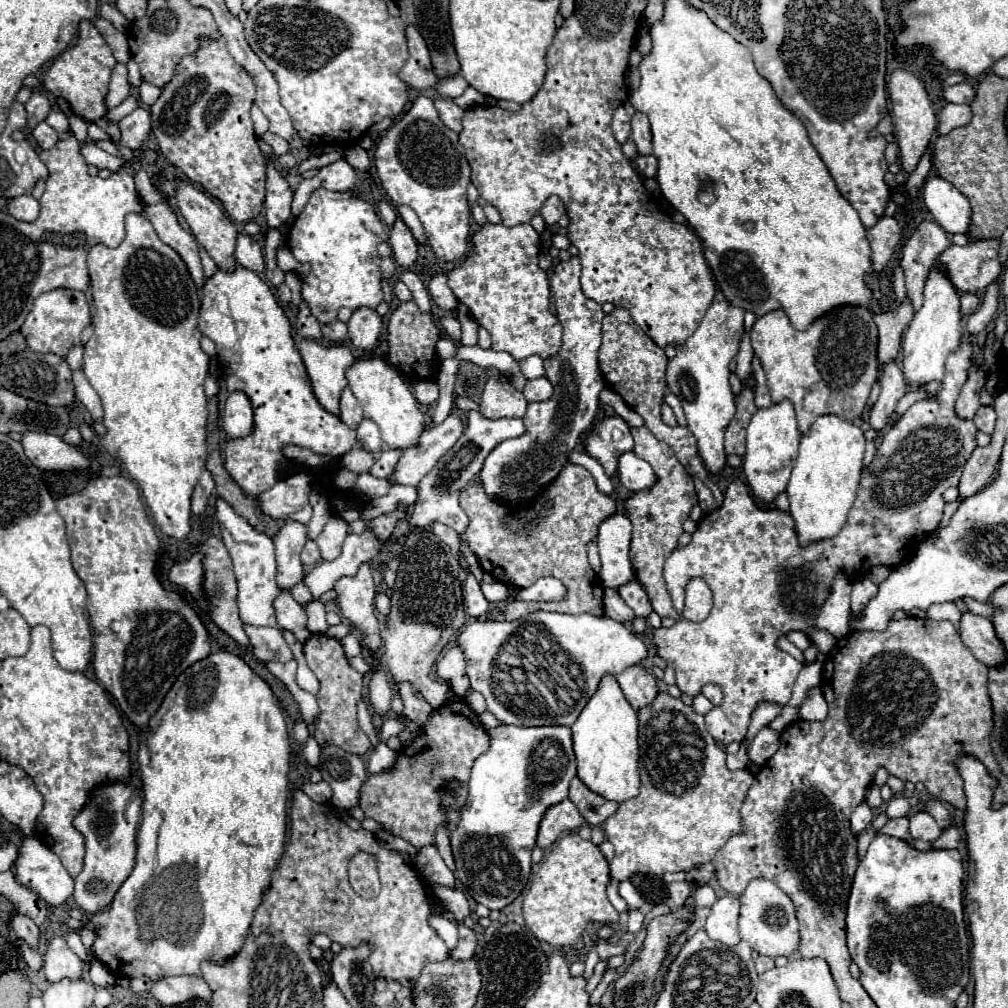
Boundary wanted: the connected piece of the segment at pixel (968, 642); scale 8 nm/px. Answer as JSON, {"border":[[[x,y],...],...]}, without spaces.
{"border":[[[970,611],[962,613],[960,639],[984,665],[1000,665],[1006,659],[1004,645],[996,637],[992,621],[986,617],[974,615]]]}

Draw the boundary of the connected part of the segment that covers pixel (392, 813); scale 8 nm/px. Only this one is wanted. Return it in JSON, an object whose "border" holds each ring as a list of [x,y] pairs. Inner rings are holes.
{"border":[[[456,645],[448,649],[438,659],[436,669],[442,679],[450,679],[456,699],[448,705],[440,705],[432,713],[430,723],[420,729],[414,743],[398,753],[400,757],[396,765],[380,775],[370,775],[360,791],[360,809],[366,813],[366,817],[376,819],[384,825],[386,831],[406,839],[416,849],[434,843],[434,829],[444,821],[448,821],[450,831],[458,825],[460,807],[468,795],[466,789],[472,763],[490,745],[490,739],[478,721],[478,715],[468,707],[464,699],[470,683],[466,677],[466,661],[462,649]],[[452,779],[462,781],[462,787],[456,793],[450,793],[446,789],[446,783]]]}

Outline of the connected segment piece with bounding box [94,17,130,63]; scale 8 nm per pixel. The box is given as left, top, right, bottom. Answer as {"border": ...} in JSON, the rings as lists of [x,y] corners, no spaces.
{"border":[[[98,17],[94,19],[94,27],[98,29],[98,33],[106,39],[106,43],[110,45],[112,49],[112,55],[116,57],[116,61],[120,63],[126,63],[130,59],[130,51],[128,51],[128,41],[126,41],[126,35],[120,33],[110,21]]]}

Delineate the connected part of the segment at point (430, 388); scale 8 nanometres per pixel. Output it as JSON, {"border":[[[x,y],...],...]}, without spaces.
{"border":[[[419,381],[415,384],[414,395],[422,405],[434,403],[438,399],[438,384],[436,381]]]}

